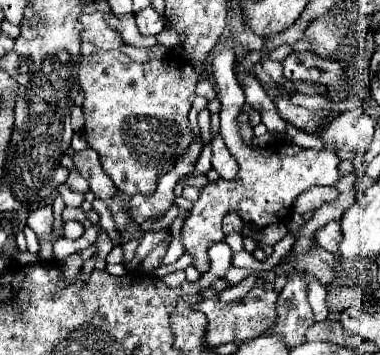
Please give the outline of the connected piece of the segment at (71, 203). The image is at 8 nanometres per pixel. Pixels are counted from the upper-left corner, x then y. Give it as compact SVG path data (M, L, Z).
M63 183L63 185L59 187L59 194L68 207L80 207L85 200L83 194L71 191L66 183Z

